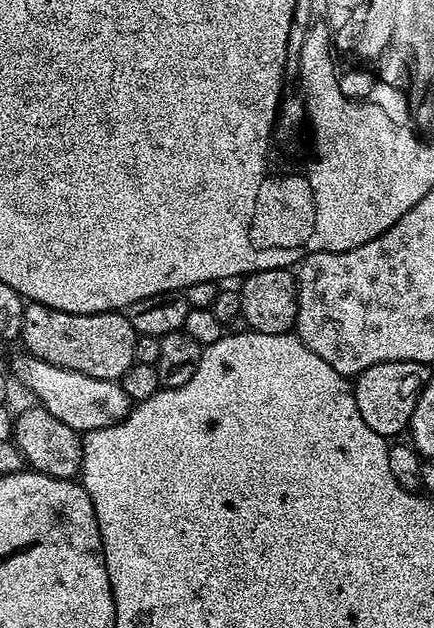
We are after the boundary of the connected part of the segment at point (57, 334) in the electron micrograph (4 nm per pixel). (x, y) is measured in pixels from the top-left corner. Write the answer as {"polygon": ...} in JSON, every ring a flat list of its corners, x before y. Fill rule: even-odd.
{"polygon":[[32,303,23,310,22,347,53,366,77,370,89,374,89,378,122,381,123,375,135,363,136,335,122,311,73,314]]}

